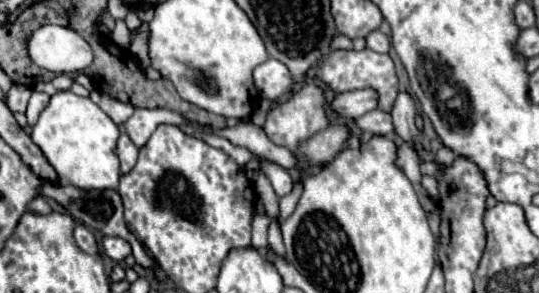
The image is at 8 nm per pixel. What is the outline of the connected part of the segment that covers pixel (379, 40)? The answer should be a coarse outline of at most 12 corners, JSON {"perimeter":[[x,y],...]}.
{"perimeter":[[381,31],[365,37],[367,49],[387,53],[391,47],[389,37]]}

